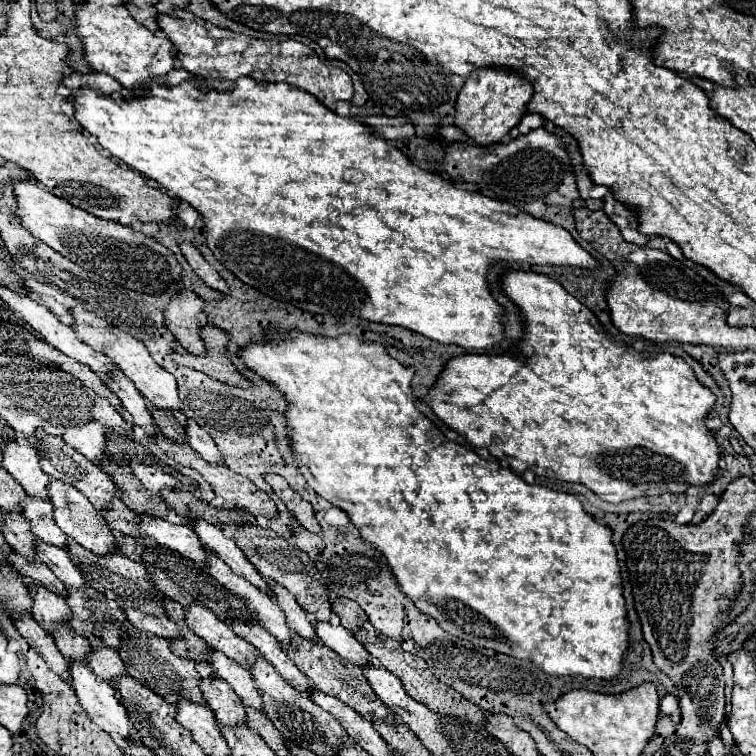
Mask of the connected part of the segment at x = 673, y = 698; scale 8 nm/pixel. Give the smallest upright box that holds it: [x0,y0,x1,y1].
[661,693,679,715]

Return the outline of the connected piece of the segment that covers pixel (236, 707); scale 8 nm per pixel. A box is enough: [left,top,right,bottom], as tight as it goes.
[199,675,245,727]

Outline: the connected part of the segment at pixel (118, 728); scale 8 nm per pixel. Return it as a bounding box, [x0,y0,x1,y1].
[69,661,139,747]

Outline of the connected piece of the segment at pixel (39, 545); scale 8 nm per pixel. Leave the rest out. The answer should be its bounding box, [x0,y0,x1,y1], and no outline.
[35,539,85,587]

